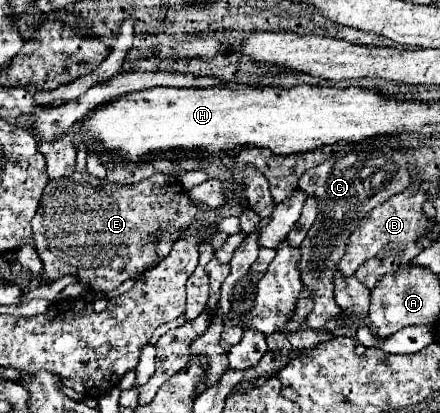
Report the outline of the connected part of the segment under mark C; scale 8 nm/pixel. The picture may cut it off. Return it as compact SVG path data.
M391 138L385 140L367 140L361 144L349 144L337 150L329 160L305 172L299 180L299 188L307 194L317 196L319 216L307 238L301 242L301 280L315 296L315 308L307 316L307 328L323 330L325 322L339 316L341 308L337 308L333 300L333 272L341 256L345 254L345 246L353 228L367 216L371 208L383 204L397 192L403 192L411 184L409 162L399 144Z

